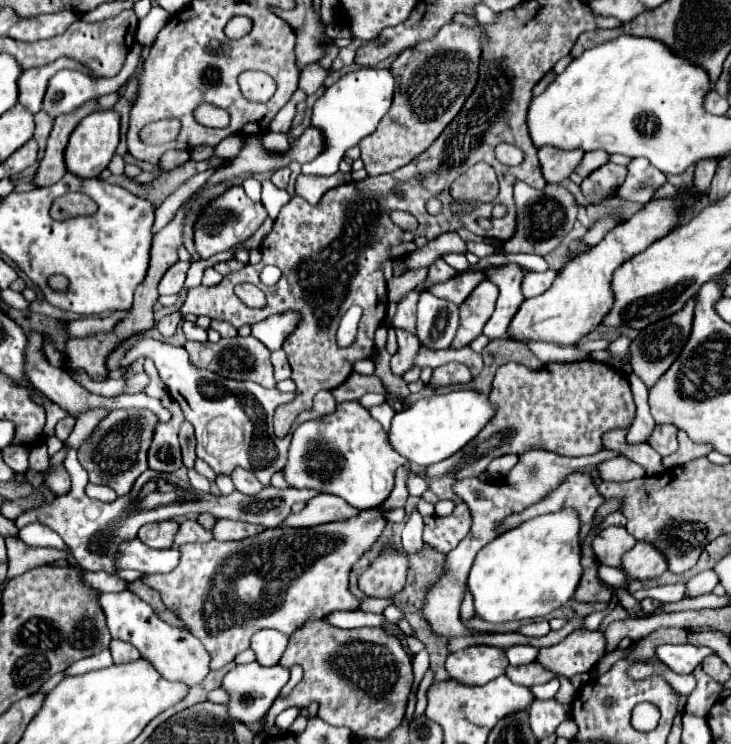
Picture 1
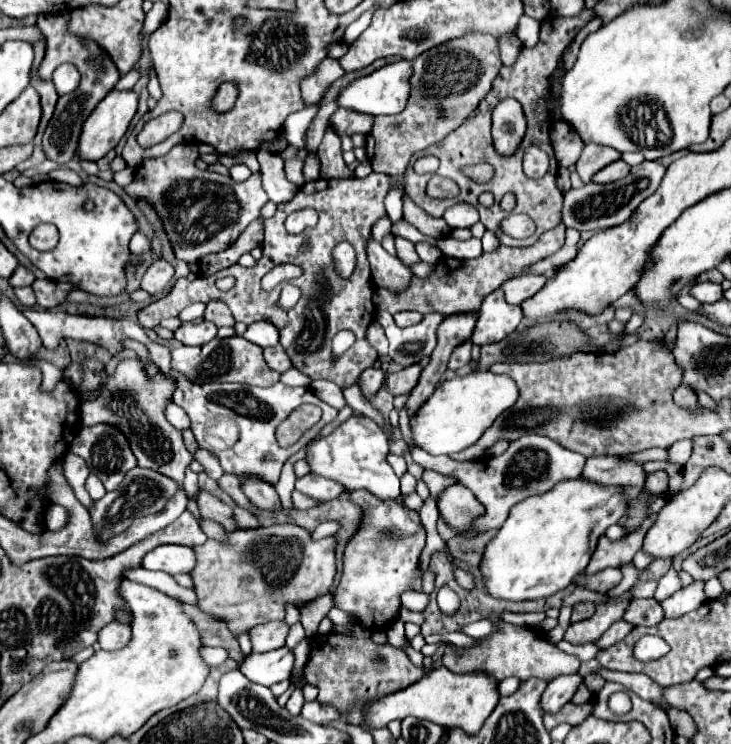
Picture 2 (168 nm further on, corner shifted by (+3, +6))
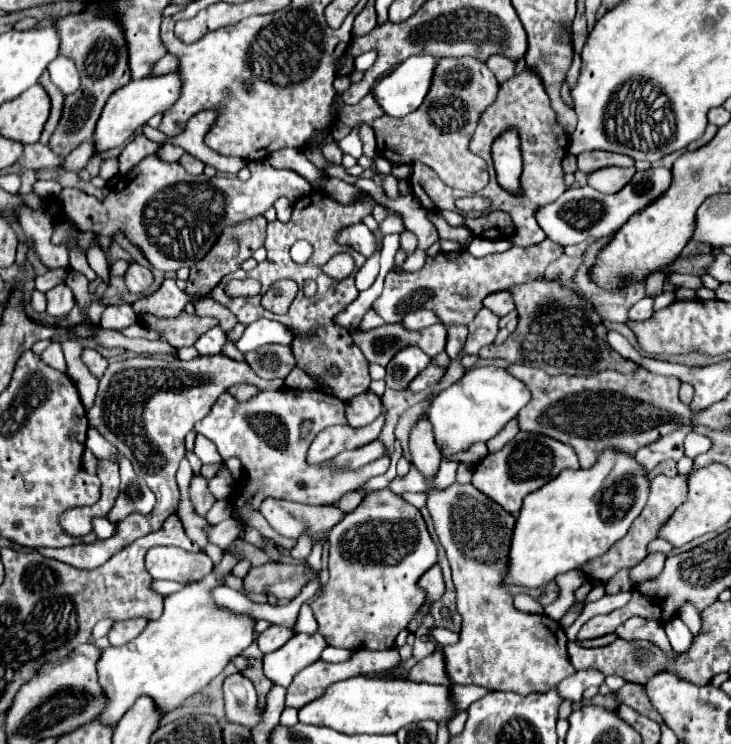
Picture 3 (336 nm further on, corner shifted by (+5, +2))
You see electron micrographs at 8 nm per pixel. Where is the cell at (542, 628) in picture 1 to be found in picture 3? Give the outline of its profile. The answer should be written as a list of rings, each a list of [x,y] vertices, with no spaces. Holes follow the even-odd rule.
[[[433,627],[433,629],[431,629],[431,635],[433,635],[433,639],[435,639],[437,643],[441,643],[441,645],[451,645],[451,643],[457,643],[457,641],[459,641],[459,635],[453,633],[453,631],[449,631],[449,629]]]

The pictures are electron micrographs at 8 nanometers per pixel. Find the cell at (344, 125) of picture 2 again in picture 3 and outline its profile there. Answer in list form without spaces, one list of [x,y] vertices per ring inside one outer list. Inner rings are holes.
[[[367,93],[357,105],[345,105],[339,113],[341,121],[349,127],[355,125],[373,125],[377,117],[383,115],[383,109],[377,105],[373,93]]]

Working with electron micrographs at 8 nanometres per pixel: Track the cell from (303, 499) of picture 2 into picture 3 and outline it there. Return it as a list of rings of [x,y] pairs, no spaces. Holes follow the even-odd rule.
[[[359,491],[345,493],[345,497],[341,497],[341,501],[337,501],[337,505],[335,505],[335,507],[345,509],[345,513],[349,513],[349,511],[353,511],[353,509],[361,503],[361,499],[363,499],[363,493],[359,493]]]

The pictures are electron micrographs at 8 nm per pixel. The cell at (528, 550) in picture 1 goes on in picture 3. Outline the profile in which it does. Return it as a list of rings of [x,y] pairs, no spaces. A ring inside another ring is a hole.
[[[607,449],[591,469],[567,469],[557,481],[549,481],[545,489],[525,497],[513,529],[503,583],[539,589],[555,581],[557,575],[601,557],[627,533],[633,519],[645,507],[647,495],[647,475],[627,453]]]

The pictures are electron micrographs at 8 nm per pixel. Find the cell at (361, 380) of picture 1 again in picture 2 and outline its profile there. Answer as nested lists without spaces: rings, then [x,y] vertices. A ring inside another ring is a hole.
[[[411,365],[411,367],[407,367],[407,369],[401,369],[399,373],[389,375],[389,379],[387,379],[387,389],[389,389],[393,395],[409,395],[409,393],[413,391],[413,387],[417,385],[421,371],[423,371],[421,365]]]

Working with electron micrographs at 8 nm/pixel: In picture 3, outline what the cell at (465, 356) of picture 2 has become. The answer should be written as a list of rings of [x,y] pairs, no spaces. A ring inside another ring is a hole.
[[[459,325],[459,327],[447,327],[447,355],[449,359],[457,359],[463,353],[463,345],[467,341],[467,327]]]

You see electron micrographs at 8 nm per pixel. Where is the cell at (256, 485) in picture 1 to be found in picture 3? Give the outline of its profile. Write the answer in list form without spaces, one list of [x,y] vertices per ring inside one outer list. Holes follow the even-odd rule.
[[[271,497],[261,503],[259,511],[279,535],[289,539],[297,539],[305,527],[311,531],[311,537],[327,537],[327,531],[343,517],[343,511],[337,507],[313,507]]]

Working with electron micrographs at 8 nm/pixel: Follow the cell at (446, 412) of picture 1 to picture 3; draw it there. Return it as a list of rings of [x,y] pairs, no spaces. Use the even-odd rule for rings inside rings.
[[[489,365],[467,371],[457,383],[443,389],[429,407],[429,423],[439,451],[449,457],[453,453],[461,453],[461,449],[469,449],[469,445],[477,441],[489,441],[511,419],[515,419],[529,399],[531,393],[527,387],[501,367]]]

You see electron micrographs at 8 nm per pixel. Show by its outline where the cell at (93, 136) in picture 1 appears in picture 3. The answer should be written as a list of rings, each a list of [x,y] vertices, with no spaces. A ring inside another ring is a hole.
[[[177,73],[159,75],[159,77],[145,77],[145,79],[139,79],[139,81],[129,81],[125,87],[117,89],[107,99],[107,103],[103,107],[103,113],[97,121],[97,127],[95,127],[95,133],[93,133],[95,151],[103,153],[107,149],[123,145],[135,133],[135,129],[139,129],[143,123],[147,123],[155,113],[165,113],[177,101],[179,89],[181,89],[181,81],[179,81]]]

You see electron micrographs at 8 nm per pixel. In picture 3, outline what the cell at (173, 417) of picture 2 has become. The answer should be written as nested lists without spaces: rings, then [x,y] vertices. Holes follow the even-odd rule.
[[[201,434],[196,435],[193,451],[202,464],[218,464],[222,462],[215,444]]]

